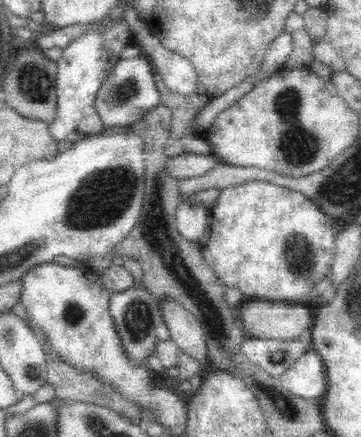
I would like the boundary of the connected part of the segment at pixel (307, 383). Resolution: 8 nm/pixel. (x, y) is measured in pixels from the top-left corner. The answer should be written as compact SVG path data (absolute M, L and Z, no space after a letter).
M317 354L302 356L292 368L288 368L281 377L281 385L294 396L310 400L323 399L328 392L327 370L323 366L322 357Z

